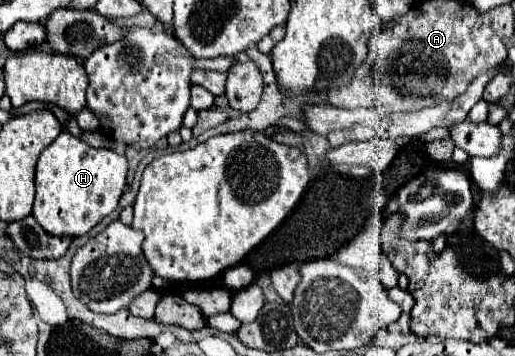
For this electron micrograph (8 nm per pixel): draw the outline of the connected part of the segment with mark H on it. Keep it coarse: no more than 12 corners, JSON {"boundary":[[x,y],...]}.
{"boundary":[[67,131],[39,155],[31,215],[89,233],[117,207],[125,155]]}

